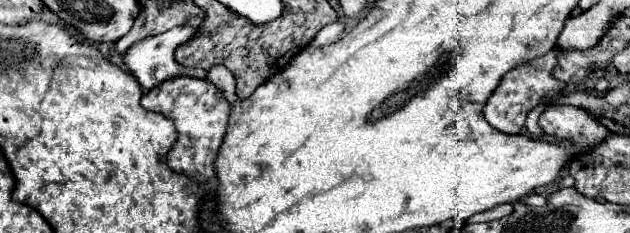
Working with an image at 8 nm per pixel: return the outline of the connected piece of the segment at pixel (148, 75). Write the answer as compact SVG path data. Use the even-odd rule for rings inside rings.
M184 25L184 27L174 27L174 29L170 29L170 31L162 33L162 35L154 35L154 37L148 37L148 39L140 39L140 41L136 41L136 43L122 55L122 61L124 61L124 65L128 67L128 71L138 79L138 83L140 83L140 87L142 87L144 91L150 91L152 87L160 85L162 81L172 79L172 77L180 77L180 75L206 77L206 71L202 71L202 69L186 69L186 67L182 67L180 63L176 63L176 59L174 59L176 47L178 47L180 43L188 41L190 37L194 37L196 31L198 31L196 27Z

